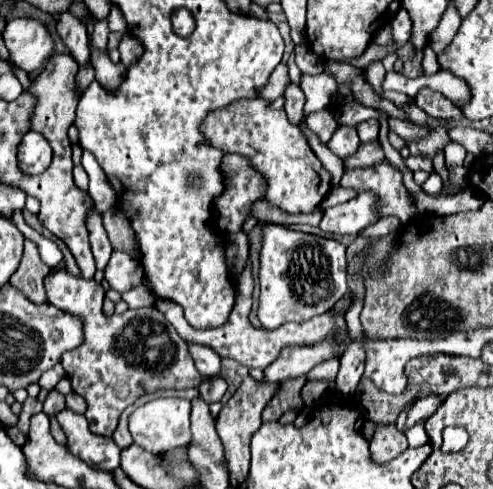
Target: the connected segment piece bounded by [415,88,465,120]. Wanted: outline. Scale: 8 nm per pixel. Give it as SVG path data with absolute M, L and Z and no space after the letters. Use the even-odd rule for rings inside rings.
M423 88L415 96L415 102L417 102L419 108L423 108L429 116L435 116L435 118L453 118L453 120L465 118L459 106L455 106L451 100L447 100L445 96L441 96L435 90L425 90Z

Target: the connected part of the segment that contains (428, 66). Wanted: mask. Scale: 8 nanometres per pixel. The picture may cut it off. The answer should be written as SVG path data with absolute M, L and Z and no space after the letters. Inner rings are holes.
M426 46L423 50L422 66L424 69L424 75L435 74L440 69L437 62L437 55L430 46Z

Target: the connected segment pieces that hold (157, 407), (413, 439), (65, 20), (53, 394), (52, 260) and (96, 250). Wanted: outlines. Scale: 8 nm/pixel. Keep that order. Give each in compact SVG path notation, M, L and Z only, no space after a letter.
M155 398L143 406L139 406L131 416L129 416L129 432L141 448L145 448L151 454L167 452L175 446L187 444L191 440L189 432L189 412L191 412L191 402L183 398Z
M421 422L421 424L413 426L409 432L405 432L405 436L407 436L407 440L409 440L409 446L411 446L411 448L419 448L419 446L427 444L427 434L425 434L423 424L425 424L425 422Z
M63 12L57 22L57 32L79 66L85 66L91 62L87 30L83 28L83 24L79 24L79 20L75 20L75 16L71 16L69 12Z
M51 390L45 404L43 404L43 412L49 414L49 416L55 416L63 408L65 408L65 396L61 396L57 390Z
M15 212L15 214L11 216L11 220L13 220L15 226L23 232L25 238L29 238L31 242L37 244L39 254L41 254L41 260L43 260L49 268L55 268L55 266L63 260L63 254L61 254L61 250L57 248L57 244L53 244L53 242L47 240L43 234L39 234L37 230L33 230L33 228L25 222L25 218L23 218L21 212Z
M95 210L95 214L89 216L89 232L91 232L91 248L93 248L93 256L95 256L95 262L97 262L97 270L105 270L107 262L109 262L109 256L111 256L111 242L107 238L107 232L101 224L101 214Z

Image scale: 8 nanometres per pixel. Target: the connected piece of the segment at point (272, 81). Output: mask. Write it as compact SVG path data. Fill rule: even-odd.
M281 62L281 64L273 70L273 74L269 76L267 86L259 90L259 98L263 98L263 100L275 100L275 98L279 98L279 96L283 94L283 90L285 90L287 82L289 82L287 66Z

